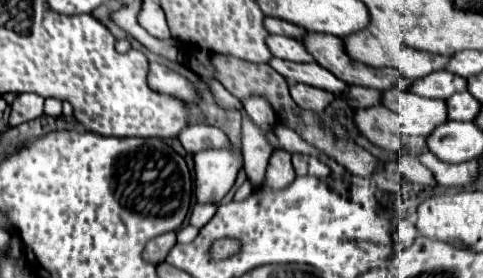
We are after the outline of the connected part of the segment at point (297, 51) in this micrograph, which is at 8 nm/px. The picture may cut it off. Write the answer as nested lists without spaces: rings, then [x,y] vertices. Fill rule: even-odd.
[[[271,35],[269,51],[273,51],[273,55],[279,59],[287,59],[287,61],[295,61],[295,63],[313,63],[315,61],[301,41],[283,37],[283,35]]]

